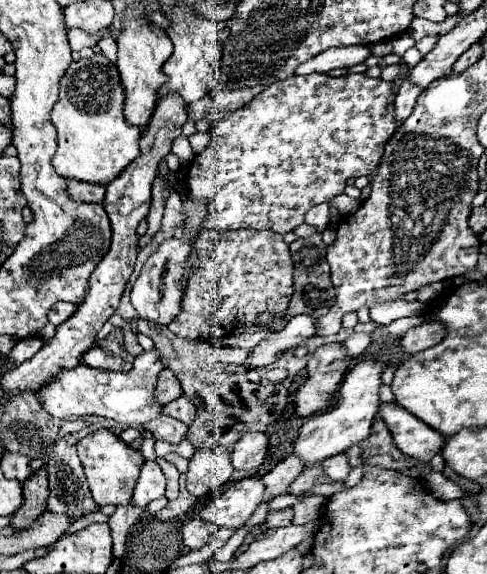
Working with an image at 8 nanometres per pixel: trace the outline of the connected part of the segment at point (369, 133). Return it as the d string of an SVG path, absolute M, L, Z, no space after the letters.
M313 73L313 75L307 75L307 77L293 75L289 79L283 79L283 81L277 81L277 83L269 85L253 101L243 105L241 109L231 111L227 115L227 119L219 121L217 127L213 129L213 137L211 137L211 143L207 145L207 149L203 153L199 153L199 157L195 155L195 159L189 165L186 178L189 197L205 203L205 207L209 211L207 217L203 219L201 227L211 229L211 231L233 231L233 229L245 229L245 227L249 227L249 229L271 229L271 231L277 231L277 233L293 231L297 225L301 225L305 221L305 213L313 205L327 203L331 197L343 193L343 189L347 185L347 179L357 179L357 177L375 173L387 139L399 127L397 123L391 123L391 107L393 107L391 103L393 103L391 83L381 81L381 79L369 79L365 75L345 75L345 77L331 77L331 75L323 75L323 73L321 75Z

